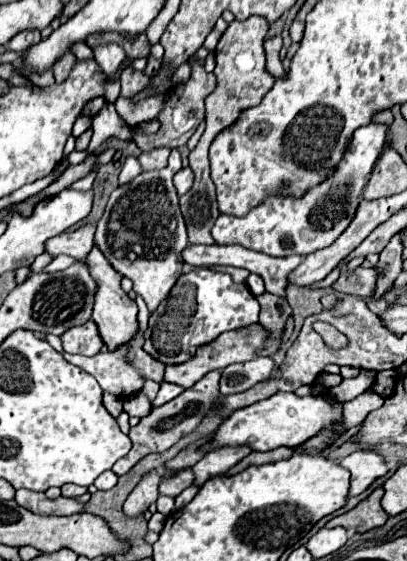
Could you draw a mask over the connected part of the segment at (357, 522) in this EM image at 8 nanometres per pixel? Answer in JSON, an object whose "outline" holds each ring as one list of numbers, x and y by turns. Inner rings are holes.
{"outline":[[377,487,355,509,351,509,339,517,333,517,327,523,327,527,345,527,345,529,353,529,357,533,365,533,365,531,371,531,375,527,385,525,387,513,383,513,381,497,383,497,383,487]]}

